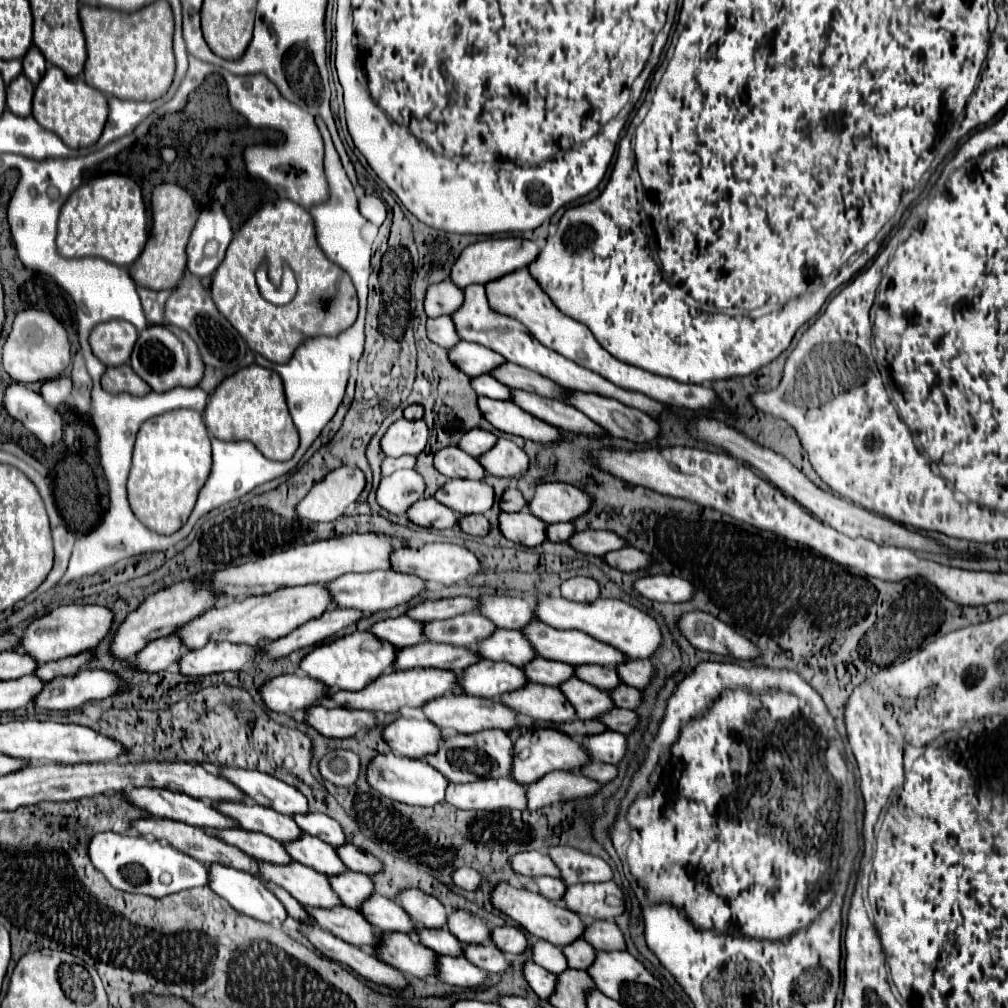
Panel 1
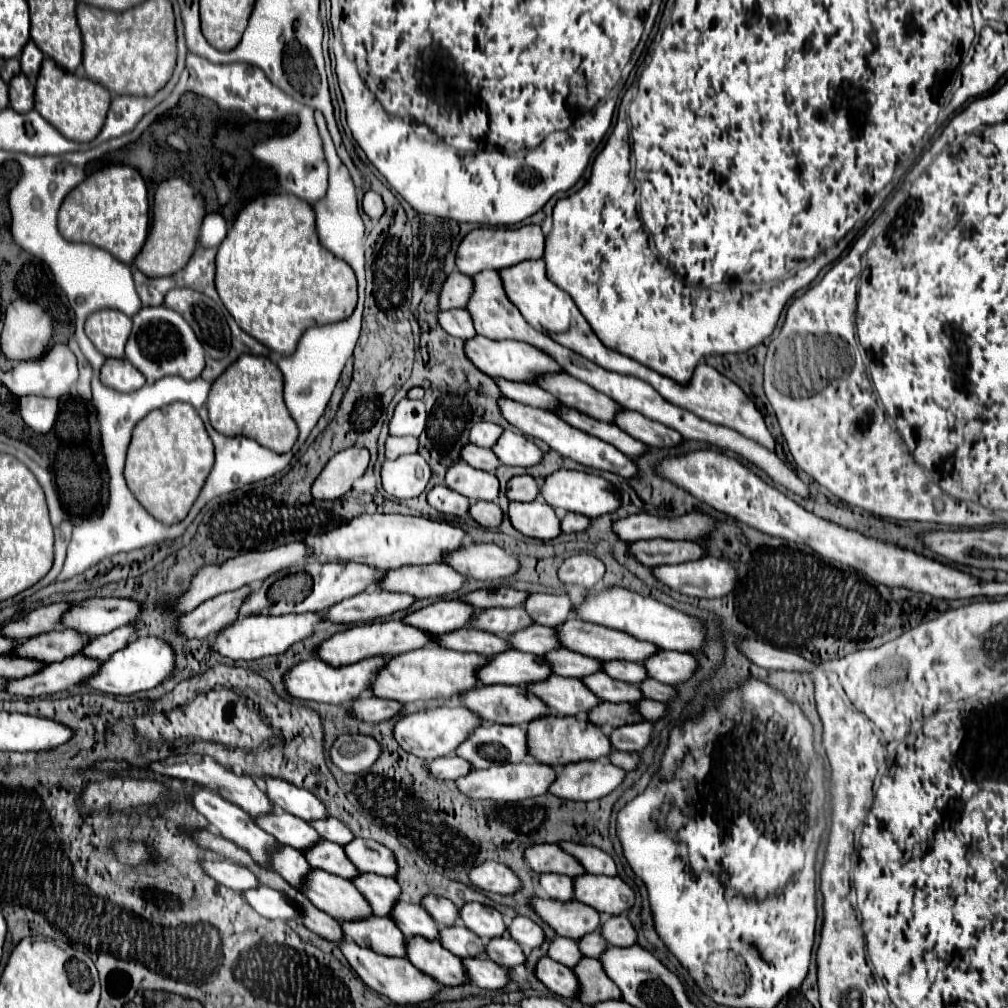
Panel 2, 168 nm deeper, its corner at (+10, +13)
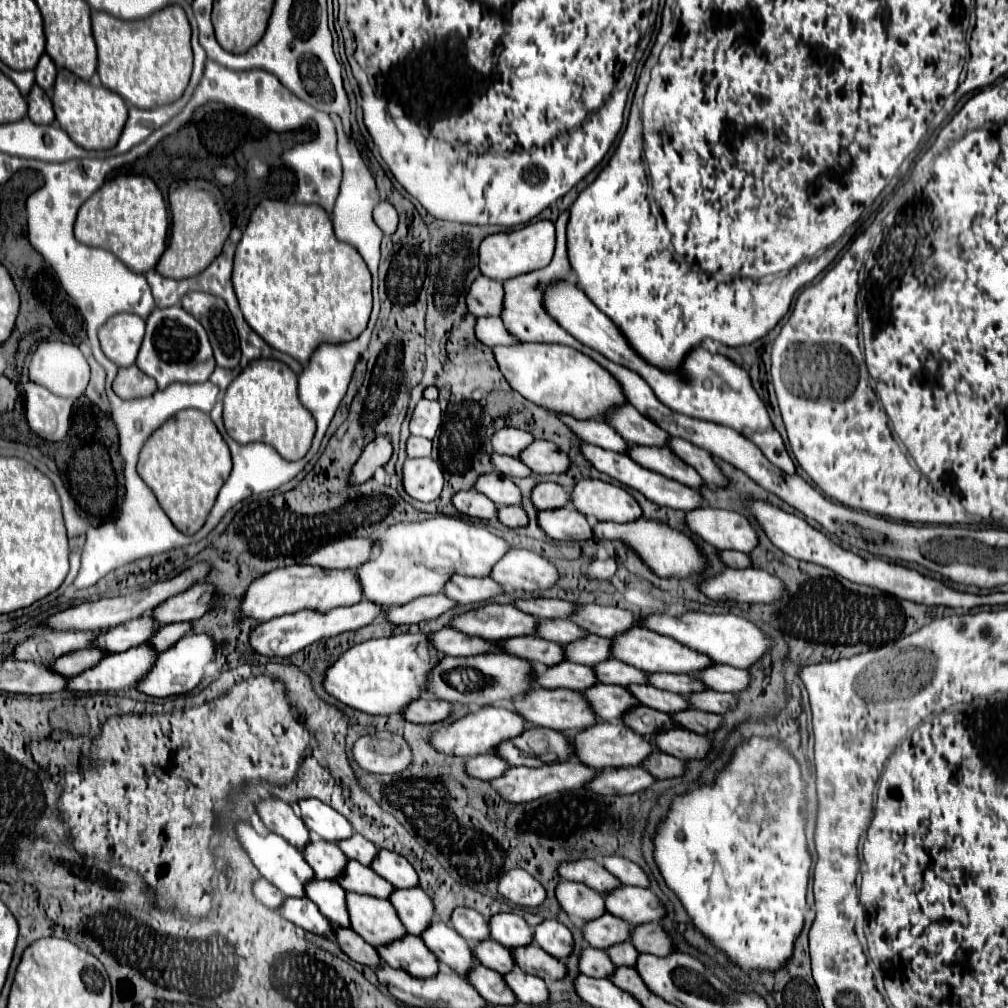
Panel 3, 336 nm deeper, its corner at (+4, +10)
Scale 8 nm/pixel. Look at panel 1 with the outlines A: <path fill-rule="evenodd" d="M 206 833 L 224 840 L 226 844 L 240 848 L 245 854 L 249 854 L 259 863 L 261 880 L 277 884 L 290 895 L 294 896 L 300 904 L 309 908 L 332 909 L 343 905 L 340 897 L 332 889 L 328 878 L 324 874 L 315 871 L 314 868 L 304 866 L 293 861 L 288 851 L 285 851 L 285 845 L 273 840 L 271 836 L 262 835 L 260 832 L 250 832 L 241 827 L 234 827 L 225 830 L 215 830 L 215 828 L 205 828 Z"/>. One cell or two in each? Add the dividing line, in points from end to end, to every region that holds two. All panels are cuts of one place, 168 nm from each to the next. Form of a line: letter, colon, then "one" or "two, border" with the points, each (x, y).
A: two, border (293, 861), (283, 865), (267, 863), (261, 860), (258, 862)

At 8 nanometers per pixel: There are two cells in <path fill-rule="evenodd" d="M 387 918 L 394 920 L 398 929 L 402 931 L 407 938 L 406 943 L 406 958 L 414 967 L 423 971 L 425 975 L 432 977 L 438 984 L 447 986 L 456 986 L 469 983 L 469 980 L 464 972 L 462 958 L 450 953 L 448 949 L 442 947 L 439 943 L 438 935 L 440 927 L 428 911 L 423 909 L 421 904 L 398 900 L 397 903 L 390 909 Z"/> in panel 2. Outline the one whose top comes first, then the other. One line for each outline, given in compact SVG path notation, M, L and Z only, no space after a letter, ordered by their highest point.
M398 900L391 907L387 918L394 920L406 938L421 936L428 940L438 940L441 928L420 903Z
M412 936L405 943L408 961L425 975L435 979L438 984L456 986L469 983L462 958L442 947L439 940Z

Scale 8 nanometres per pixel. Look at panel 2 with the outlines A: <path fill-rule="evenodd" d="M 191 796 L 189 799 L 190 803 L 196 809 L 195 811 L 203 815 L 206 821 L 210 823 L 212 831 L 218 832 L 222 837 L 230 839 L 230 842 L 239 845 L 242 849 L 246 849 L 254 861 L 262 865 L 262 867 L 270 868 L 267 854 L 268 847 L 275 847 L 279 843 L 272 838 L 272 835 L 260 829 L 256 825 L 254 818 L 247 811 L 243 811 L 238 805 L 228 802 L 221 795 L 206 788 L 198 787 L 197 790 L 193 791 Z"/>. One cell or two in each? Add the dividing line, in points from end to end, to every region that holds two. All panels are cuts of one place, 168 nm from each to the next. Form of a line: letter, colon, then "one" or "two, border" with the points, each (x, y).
A: one

